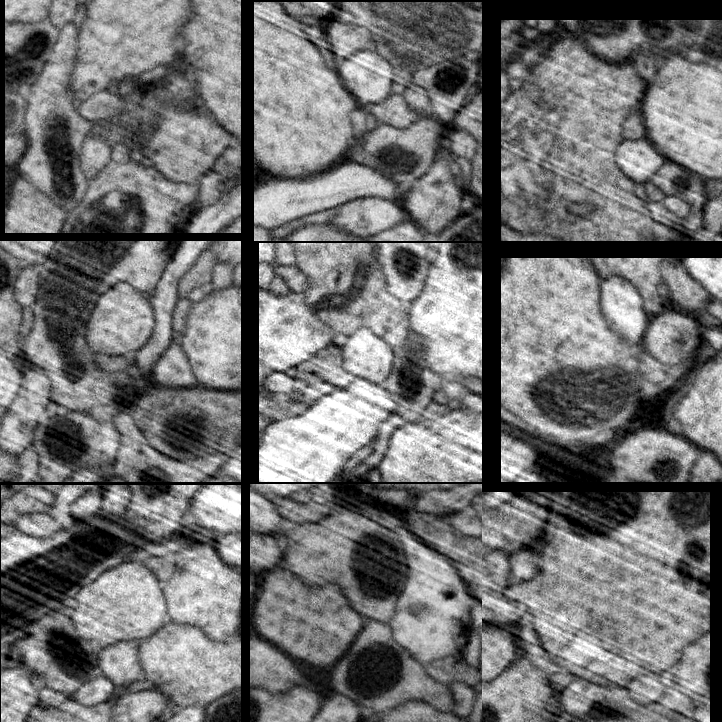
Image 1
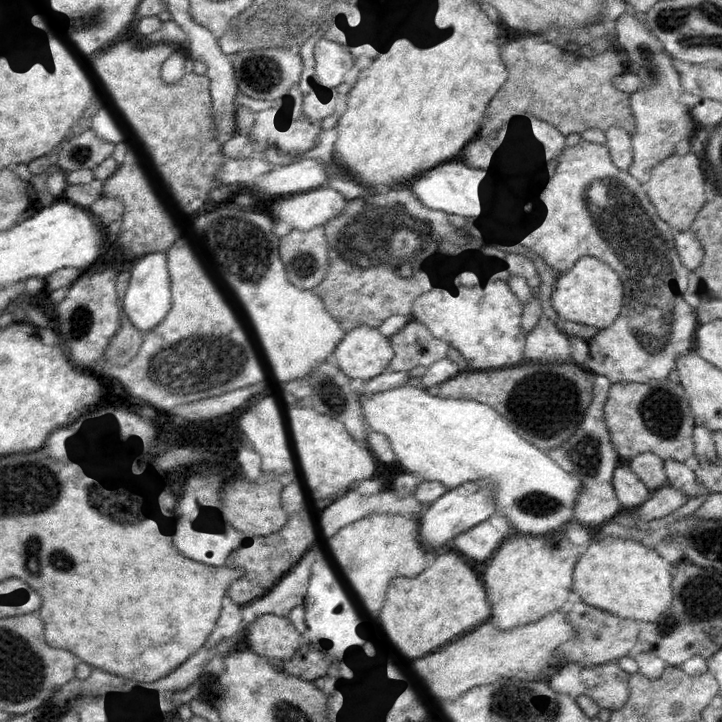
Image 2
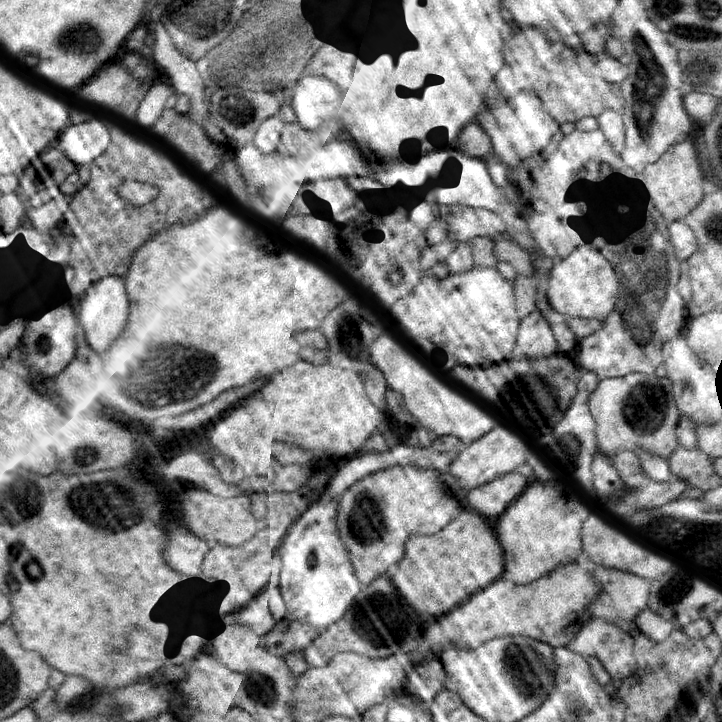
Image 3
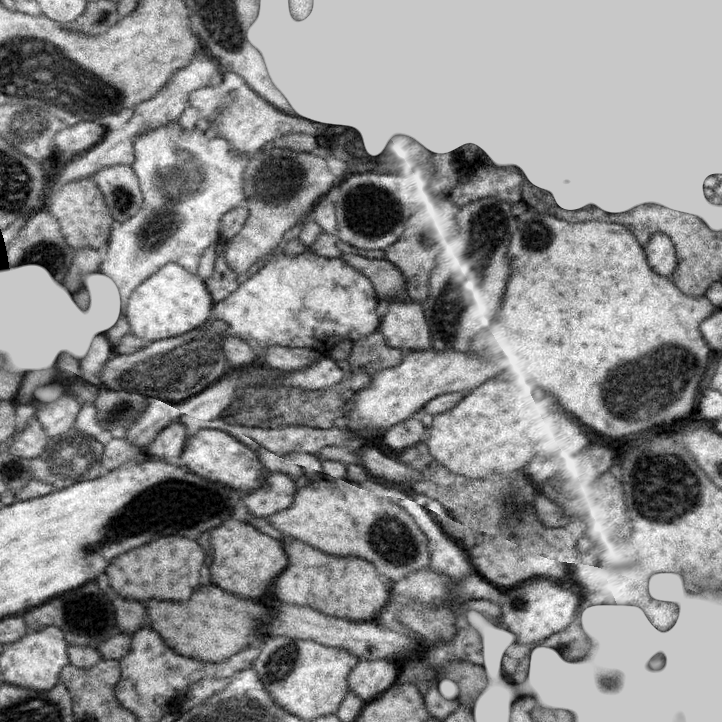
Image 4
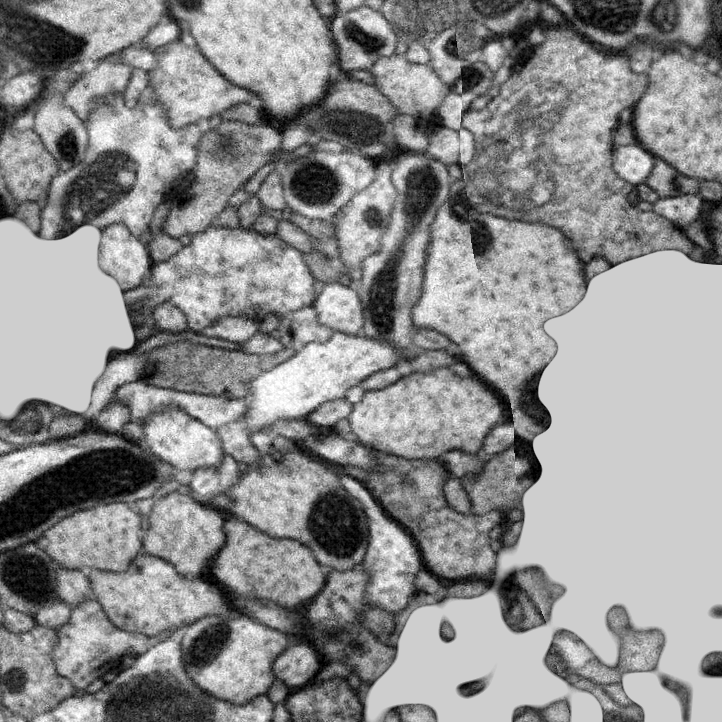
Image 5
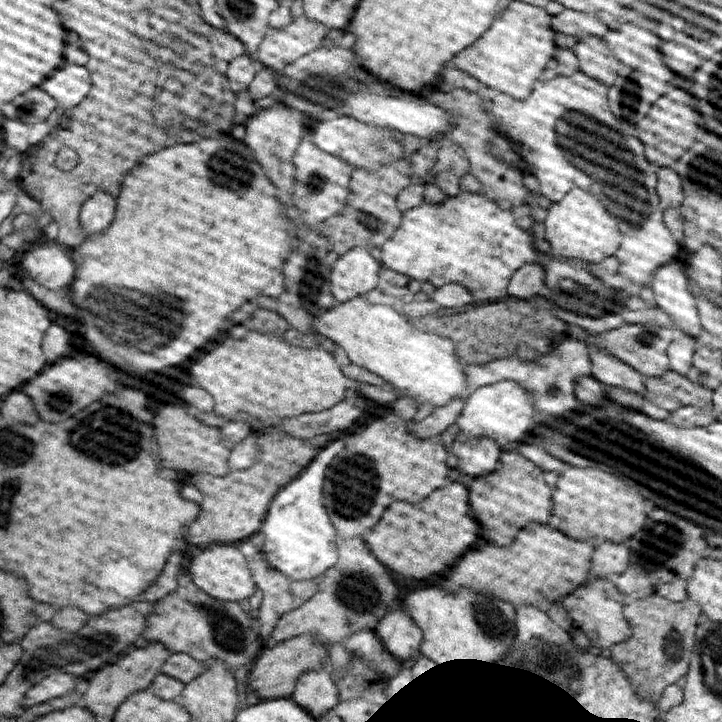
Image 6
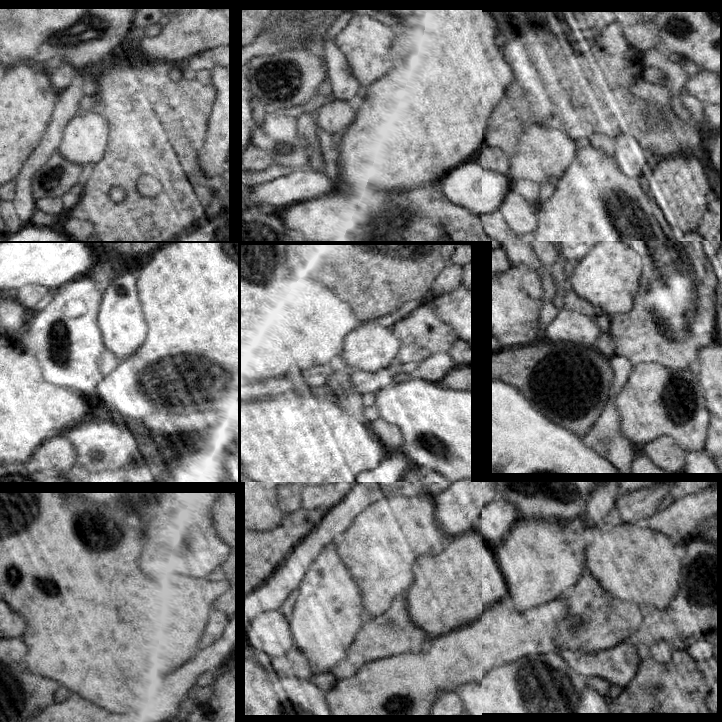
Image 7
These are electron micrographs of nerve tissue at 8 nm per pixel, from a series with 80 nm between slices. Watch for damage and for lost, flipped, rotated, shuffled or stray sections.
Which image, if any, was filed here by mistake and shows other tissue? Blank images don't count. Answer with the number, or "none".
none

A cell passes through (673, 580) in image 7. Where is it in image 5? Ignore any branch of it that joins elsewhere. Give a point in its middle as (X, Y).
(105, 538)

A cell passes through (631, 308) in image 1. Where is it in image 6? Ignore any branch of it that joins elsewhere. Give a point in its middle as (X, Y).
(100, 212)

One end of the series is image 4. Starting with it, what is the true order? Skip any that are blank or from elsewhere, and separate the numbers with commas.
4, 5, 6, 1, 3, 2, 7

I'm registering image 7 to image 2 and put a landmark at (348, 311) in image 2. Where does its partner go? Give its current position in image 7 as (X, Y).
(355, 298)

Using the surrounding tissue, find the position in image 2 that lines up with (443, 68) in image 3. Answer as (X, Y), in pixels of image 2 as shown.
(444, 79)

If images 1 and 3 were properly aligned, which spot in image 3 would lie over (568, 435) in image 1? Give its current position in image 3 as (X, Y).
(174, 417)

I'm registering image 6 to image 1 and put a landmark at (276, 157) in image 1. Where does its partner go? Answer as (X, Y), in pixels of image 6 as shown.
(426, 74)

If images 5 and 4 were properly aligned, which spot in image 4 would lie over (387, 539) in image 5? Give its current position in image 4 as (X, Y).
(447, 551)

